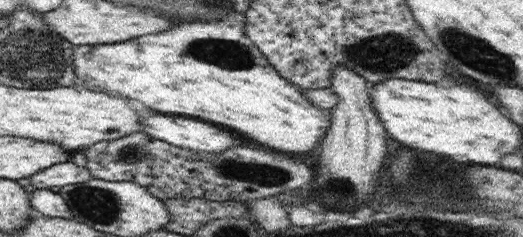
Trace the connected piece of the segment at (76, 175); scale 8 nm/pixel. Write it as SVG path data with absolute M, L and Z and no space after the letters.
M72 160L53 164L51 168L39 170L30 176L31 184L37 189L48 189L50 186L67 186L87 182L92 177L87 167L77 166Z

